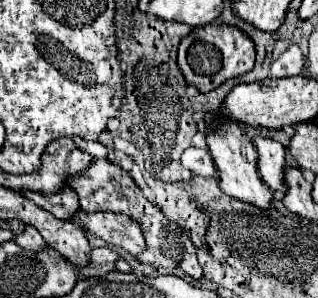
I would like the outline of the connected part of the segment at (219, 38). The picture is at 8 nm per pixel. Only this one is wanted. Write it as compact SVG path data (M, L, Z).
M206 25L206 27L194 27L190 35L186 35L180 41L178 47L178 67L184 73L184 79L188 85L196 87L200 93L208 93L222 85L226 79L238 77L248 73L254 67L254 43L236 27L230 25Z

